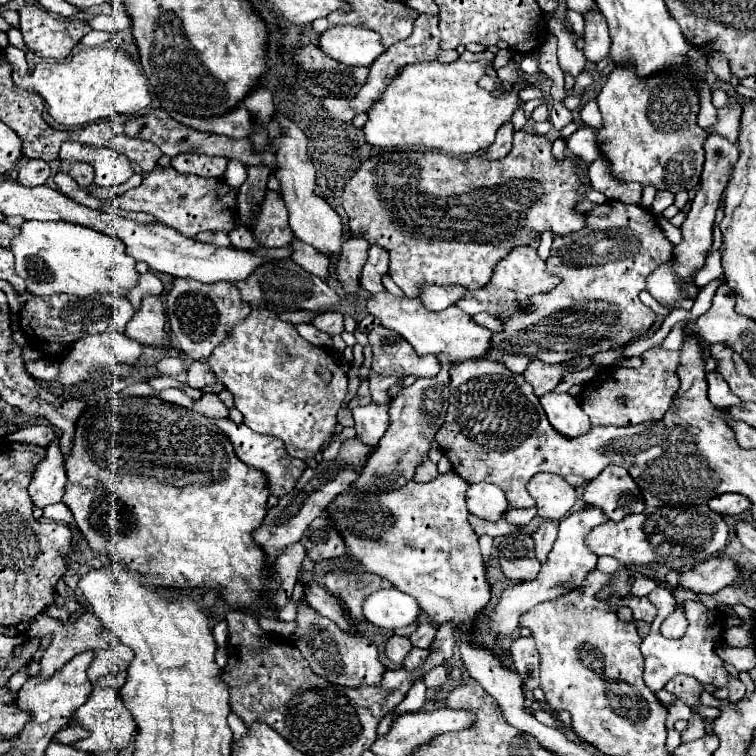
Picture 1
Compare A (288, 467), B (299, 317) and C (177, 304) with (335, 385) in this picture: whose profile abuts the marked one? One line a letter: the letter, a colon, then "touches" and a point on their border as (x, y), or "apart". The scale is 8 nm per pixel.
A: touches (278, 439)
B: touches (284, 320)
C: touches (229, 333)

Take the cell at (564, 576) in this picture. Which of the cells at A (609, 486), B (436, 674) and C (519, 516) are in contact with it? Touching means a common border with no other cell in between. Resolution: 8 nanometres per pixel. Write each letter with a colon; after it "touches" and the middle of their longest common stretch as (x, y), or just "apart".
A: touches (600, 509)
B: apart
C: apart

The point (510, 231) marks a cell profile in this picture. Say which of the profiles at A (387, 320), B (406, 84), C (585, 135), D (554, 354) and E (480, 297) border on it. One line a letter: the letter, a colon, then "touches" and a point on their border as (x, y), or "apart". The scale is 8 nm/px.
A: touches (410, 298)
B: touches (405, 147)
C: touches (574, 158)
D: touches (573, 231)
E: touches (496, 264)

